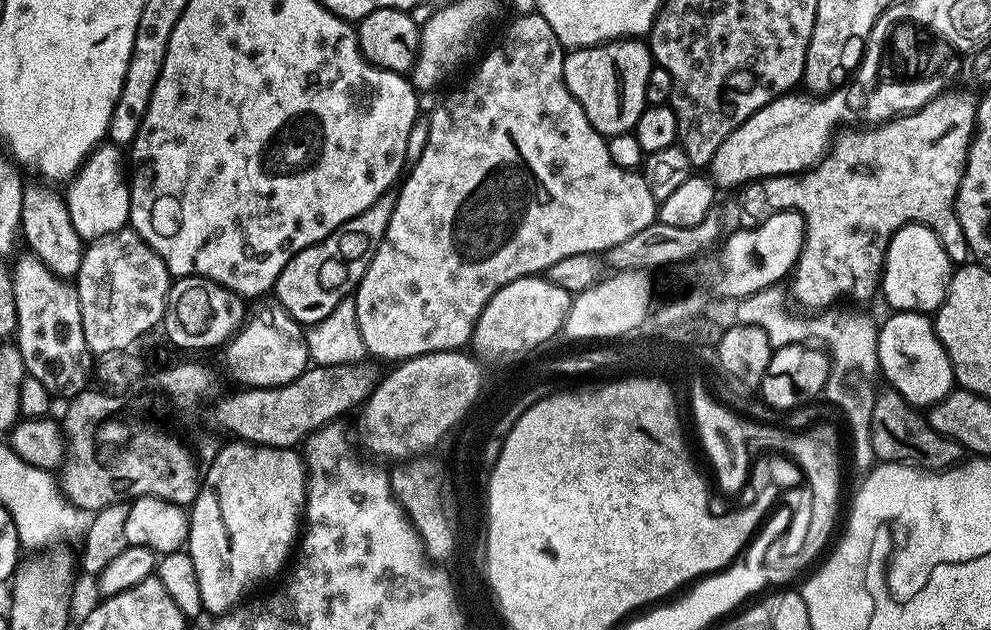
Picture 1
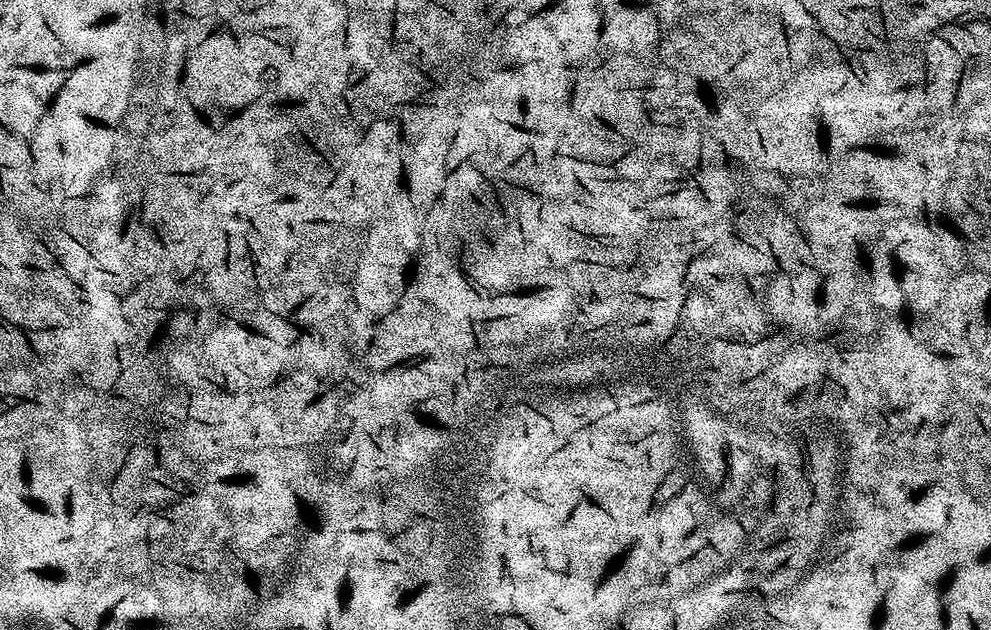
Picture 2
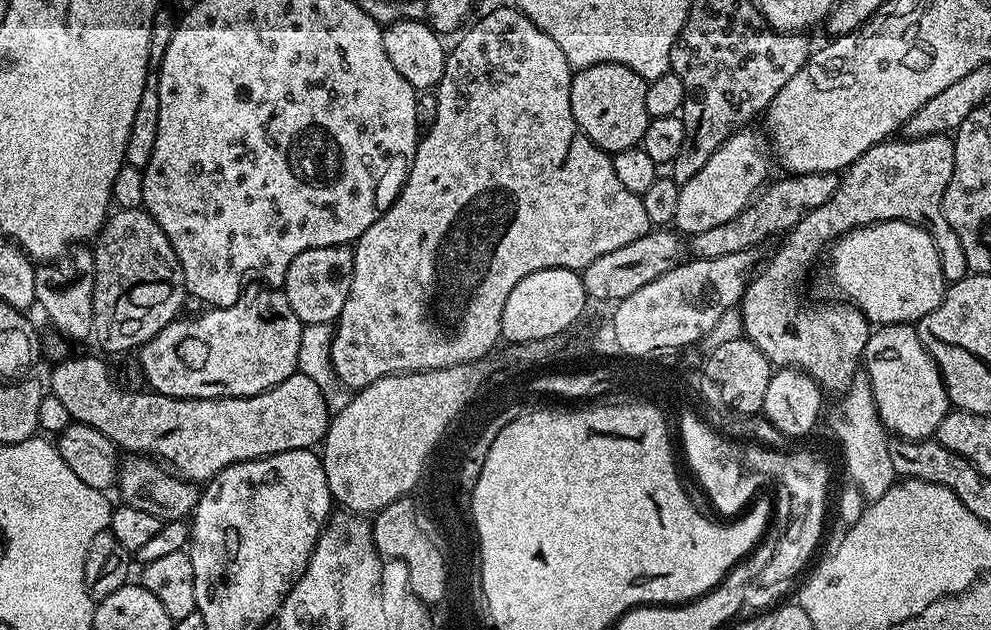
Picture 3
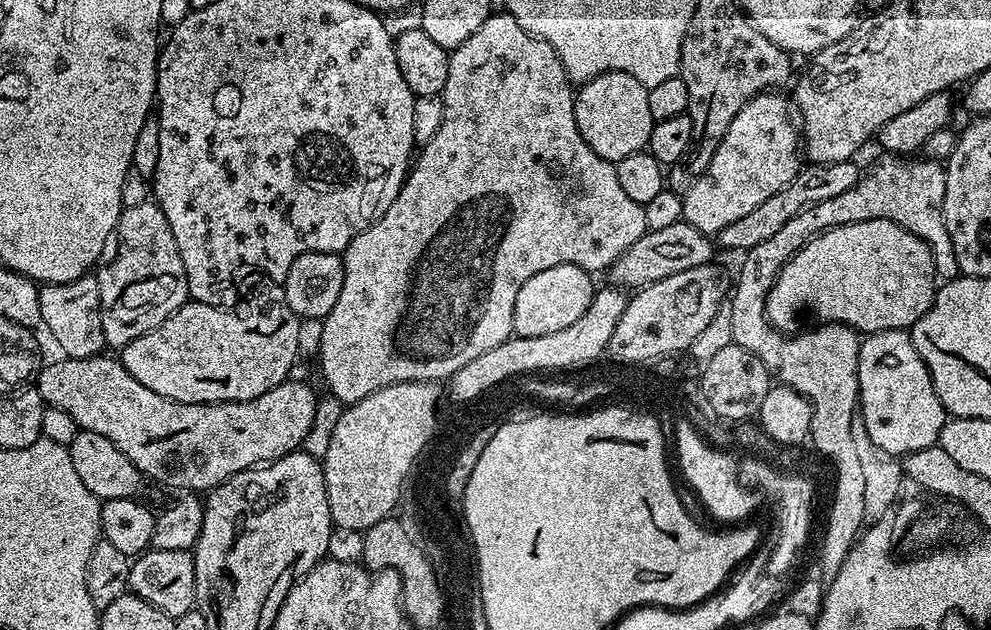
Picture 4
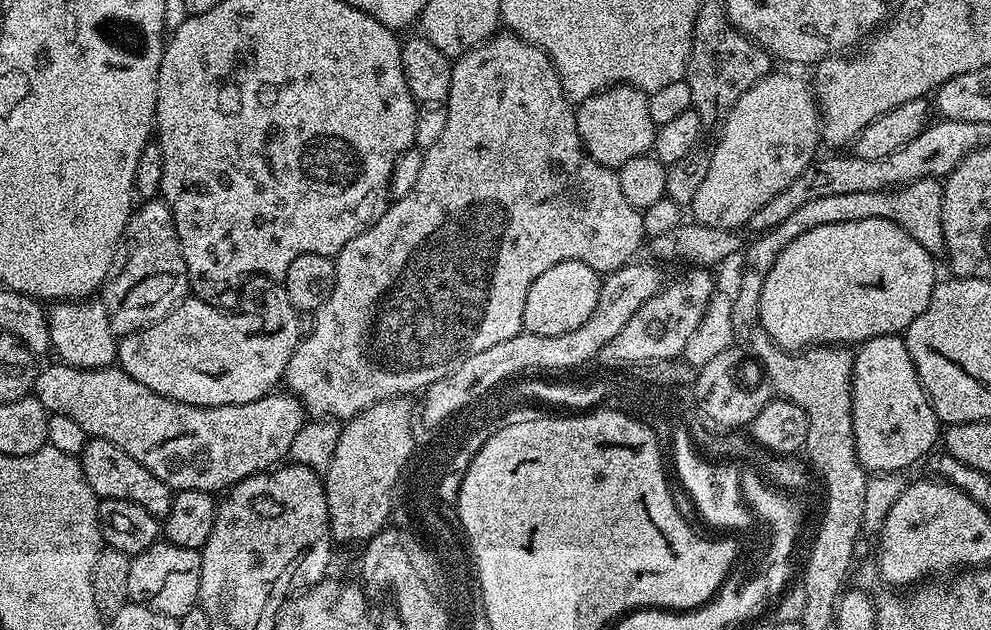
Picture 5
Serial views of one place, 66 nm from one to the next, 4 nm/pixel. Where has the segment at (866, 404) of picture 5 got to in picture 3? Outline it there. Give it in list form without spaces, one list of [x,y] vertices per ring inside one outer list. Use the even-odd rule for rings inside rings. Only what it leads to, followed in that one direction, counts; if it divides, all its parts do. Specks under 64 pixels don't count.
[[[881,324],[869,335],[866,350],[862,357],[862,368],[868,377],[876,413],[880,415],[880,423],[889,433],[895,434],[902,440],[927,440],[935,437],[942,418],[950,411],[948,395],[940,368],[934,358],[922,346],[920,335],[910,324]]]

